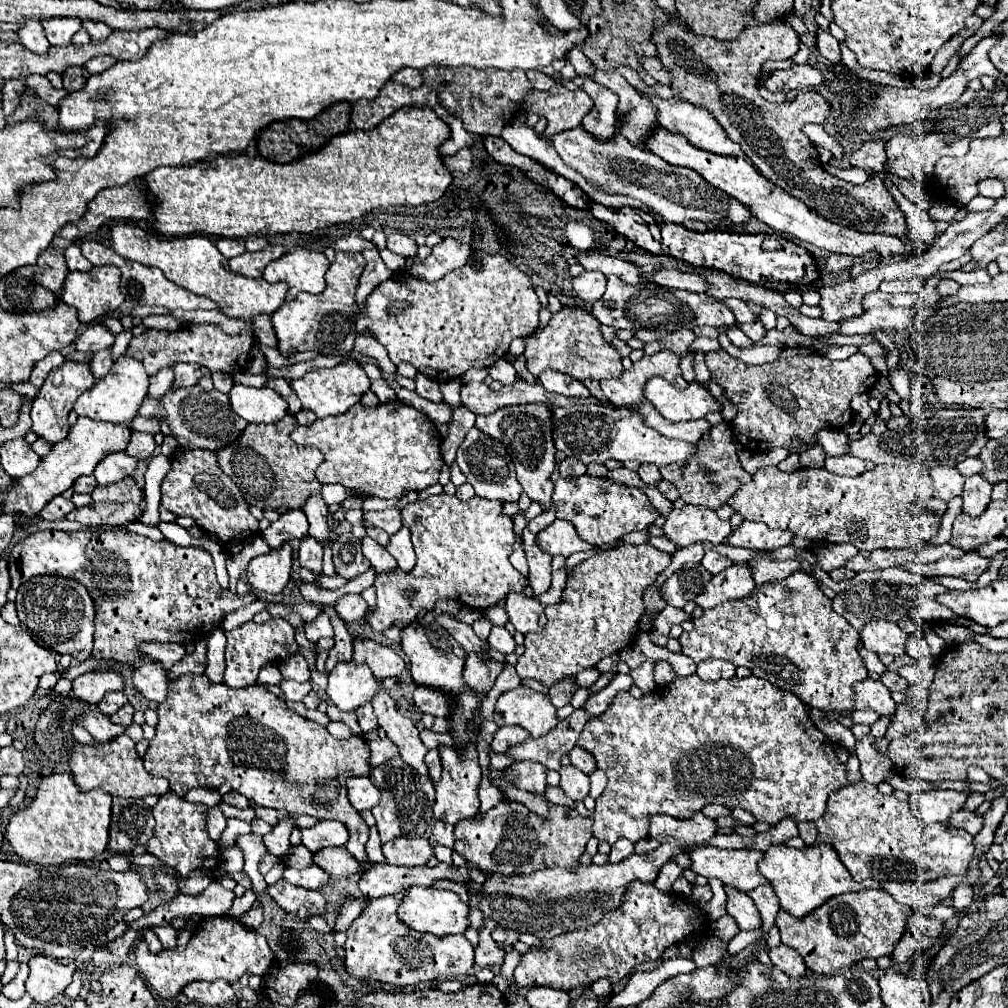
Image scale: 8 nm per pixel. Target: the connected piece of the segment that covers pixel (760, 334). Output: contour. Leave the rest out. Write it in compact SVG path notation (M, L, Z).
M755 317L755 323L739 325L739 329L743 329L743 333L745 333L751 341L755 341L755 343L759 343L759 341L767 335L767 329L763 327L763 323L761 323L761 319L759 319L759 317Z

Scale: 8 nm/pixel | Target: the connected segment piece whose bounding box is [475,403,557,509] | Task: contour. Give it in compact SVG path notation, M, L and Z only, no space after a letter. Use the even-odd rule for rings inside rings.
M513 405L503 407L497 413L491 415L477 415L477 429L483 433L499 439L515 463L517 469L517 481L521 483L523 491L531 497L531 501L537 501L543 505L543 509L551 507L551 493L553 493L553 469L555 469L555 443L553 443L553 417L549 405Z

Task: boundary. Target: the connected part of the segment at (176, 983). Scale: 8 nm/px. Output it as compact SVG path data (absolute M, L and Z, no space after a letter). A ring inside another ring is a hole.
M207 917L203 919L189 945L185 949L163 949L161 953L153 955L143 941L135 947L137 967L143 973L147 985L157 993L161 999L173 999L187 983L191 981L215 981L225 979L229 983L239 981L243 975L259 975L271 971L275 965L275 955L267 945L267 939L257 931L245 929L233 917Z

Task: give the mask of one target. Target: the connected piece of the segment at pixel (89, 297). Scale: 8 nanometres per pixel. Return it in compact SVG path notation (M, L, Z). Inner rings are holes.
M115 265L93 267L85 273L73 271L65 279L61 299L77 309L81 323L91 325L125 301L119 291L119 277L121 271Z

